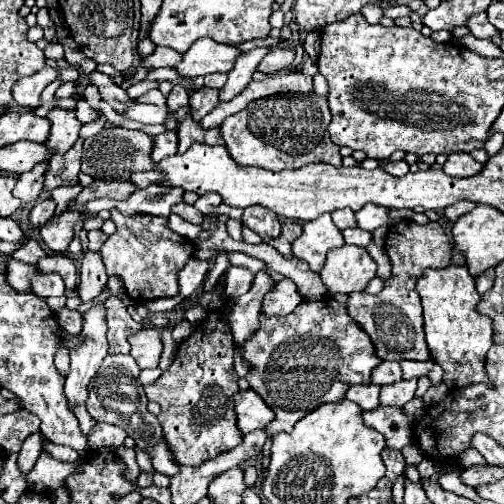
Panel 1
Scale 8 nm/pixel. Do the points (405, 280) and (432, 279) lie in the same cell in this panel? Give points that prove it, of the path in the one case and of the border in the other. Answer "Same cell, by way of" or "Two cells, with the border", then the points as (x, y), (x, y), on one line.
Two cells, with the border (431, 359), (428, 344), (425, 344), (423, 307), (420, 296), (416, 291), (416, 283), (426, 269), (441, 269), (452, 264)

